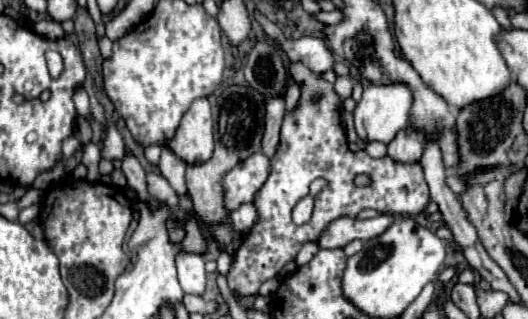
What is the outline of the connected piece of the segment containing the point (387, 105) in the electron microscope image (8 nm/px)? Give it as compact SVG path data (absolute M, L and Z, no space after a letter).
M402 83L364 87L362 99L358 101L358 105L354 109L354 125L356 125L356 133L358 133L360 141L362 143L380 141L380 143L388 145L388 141L392 141L392 137L396 137L396 133L400 129L404 129L404 125L408 125L410 105L412 105L412 93Z

